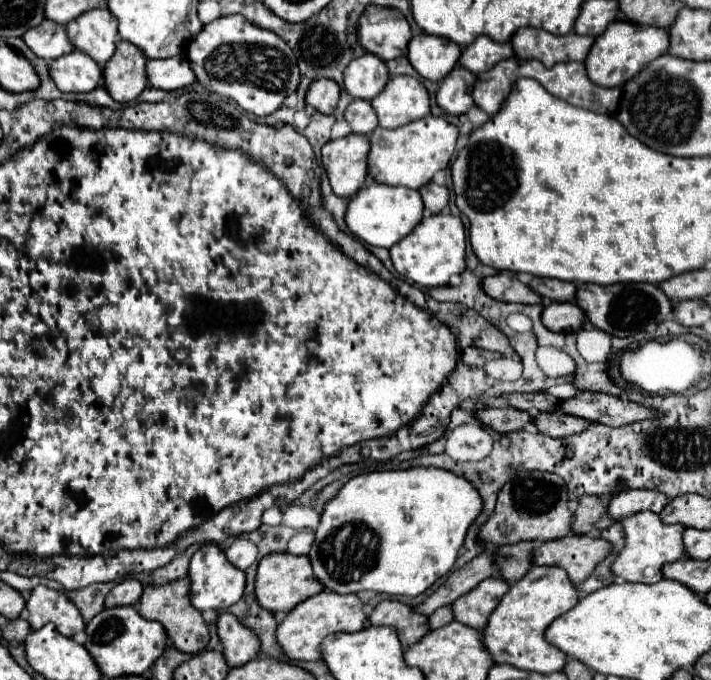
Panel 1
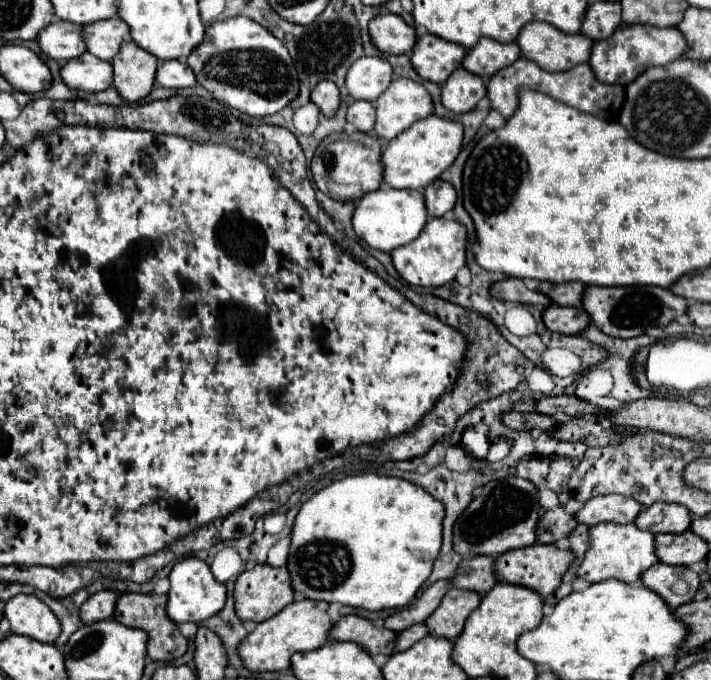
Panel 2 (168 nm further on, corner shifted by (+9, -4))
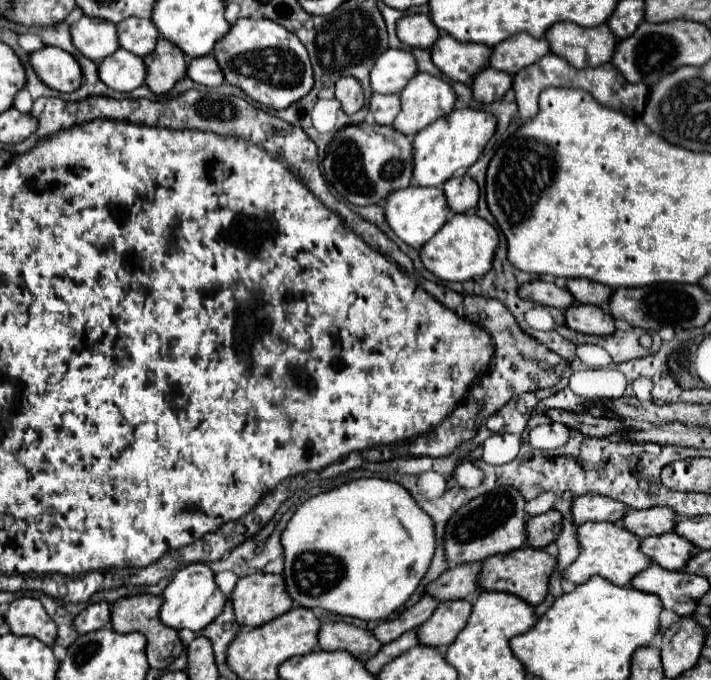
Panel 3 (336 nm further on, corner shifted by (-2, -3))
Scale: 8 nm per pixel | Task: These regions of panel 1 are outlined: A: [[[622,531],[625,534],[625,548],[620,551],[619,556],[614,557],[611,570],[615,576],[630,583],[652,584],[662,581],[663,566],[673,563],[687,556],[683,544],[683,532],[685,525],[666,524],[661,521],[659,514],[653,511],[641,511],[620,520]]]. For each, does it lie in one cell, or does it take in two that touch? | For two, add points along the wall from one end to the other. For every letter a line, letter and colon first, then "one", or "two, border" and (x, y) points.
A: one

